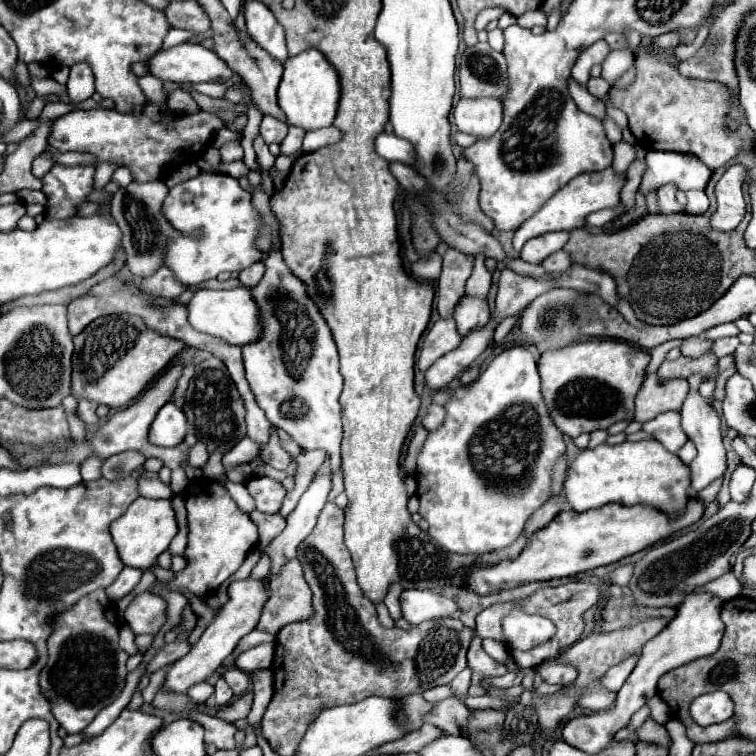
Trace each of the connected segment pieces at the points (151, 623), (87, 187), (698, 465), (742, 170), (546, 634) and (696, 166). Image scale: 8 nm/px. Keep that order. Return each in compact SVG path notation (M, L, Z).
M142 593L132 599L124 611L124 621L134 633L156 635L166 623L166 601L152 593Z
M54 165L44 177L44 193L48 197L46 219L66 219L76 215L74 205L82 203L92 191L94 165Z
M694 373L688 383L690 383L690 391L688 391L688 397L684 401L684 407L682 407L682 429L686 431L688 439L692 439L696 443L696 449L698 449L698 455L696 459L690 463L690 487L694 487L696 491L700 491L702 487L708 487L714 479L722 477L724 471L726 471L726 451L724 451L724 445L722 445L722 435L720 435L720 415L716 413L716 409L710 405L708 399L704 399L698 391L700 383L704 381L706 377L702 373Z
M730 165L722 179L716 185L718 209L710 218L713 229L723 232L734 230L746 215L744 201L744 183L748 177L748 169L744 165Z
M520 605L514 607L502 619L502 627L508 649L518 649L518 651L528 651L536 645L542 645L550 641L550 637L554 637L556 633L554 623L550 619L528 615L526 611L522 611Z
M648 151L646 165L648 169L640 185L644 195L666 183L676 183L682 191L704 189L712 175L712 171L700 159L686 159L686 155L680 153Z

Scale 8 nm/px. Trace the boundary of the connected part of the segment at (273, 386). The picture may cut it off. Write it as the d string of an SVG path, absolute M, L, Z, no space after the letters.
M270 253L264 259L264 265L266 273L262 281L252 287L252 297L262 317L262 337L258 337L258 341L252 341L250 345L242 345L246 379L258 407L266 413L268 421L274 427L284 429L302 449L326 451L330 455L332 471L336 471L336 467L340 465L342 441L342 419L338 403L338 397L342 393L342 375L338 371L338 347L334 345L334 337L330 333L330 327L326 325L326 319L318 311L318 307L314 307L314 301L306 297L306 285L302 285L302 281L296 281L296 277L290 273L288 265L282 259L282 253Z

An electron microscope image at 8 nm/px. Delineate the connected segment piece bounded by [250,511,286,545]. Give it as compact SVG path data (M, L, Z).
M252 511L250 513L252 521L256 523L258 527L258 533L260 533L260 543L258 545L268 545L278 533L282 533L282 529L286 527L286 521L282 519L282 515L268 515L268 513L258 513L258 511Z

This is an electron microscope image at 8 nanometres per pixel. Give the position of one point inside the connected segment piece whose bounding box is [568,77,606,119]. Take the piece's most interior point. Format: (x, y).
(588, 103)

